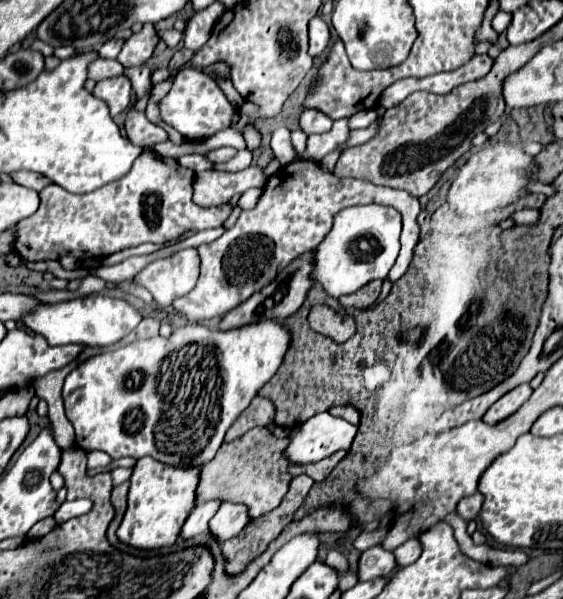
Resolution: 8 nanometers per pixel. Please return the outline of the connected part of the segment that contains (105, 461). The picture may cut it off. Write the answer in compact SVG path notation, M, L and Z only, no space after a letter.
M91 450L87 452L87 466L97 468L97 466L109 466L113 462L113 458L101 450Z

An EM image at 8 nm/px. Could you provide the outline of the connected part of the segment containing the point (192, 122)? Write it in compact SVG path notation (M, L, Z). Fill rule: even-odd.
M191 66L179 70L173 88L163 100L159 100L157 106L161 120L171 128L175 128L185 140L205 140L215 132L229 128L233 116L237 114L237 108L233 108L233 104L227 100L227 96L217 86L217 82L211 76Z

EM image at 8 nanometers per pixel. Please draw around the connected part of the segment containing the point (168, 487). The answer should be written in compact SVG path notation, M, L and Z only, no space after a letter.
M151 456L141 458L133 468L127 512L123 516L121 526L117 528L119 540L137 550L159 550L173 546L185 518L193 508L197 482L197 468L173 468L157 462Z

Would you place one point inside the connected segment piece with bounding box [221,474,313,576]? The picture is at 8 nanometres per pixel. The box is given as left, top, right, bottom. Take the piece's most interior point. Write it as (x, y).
(255, 537)

